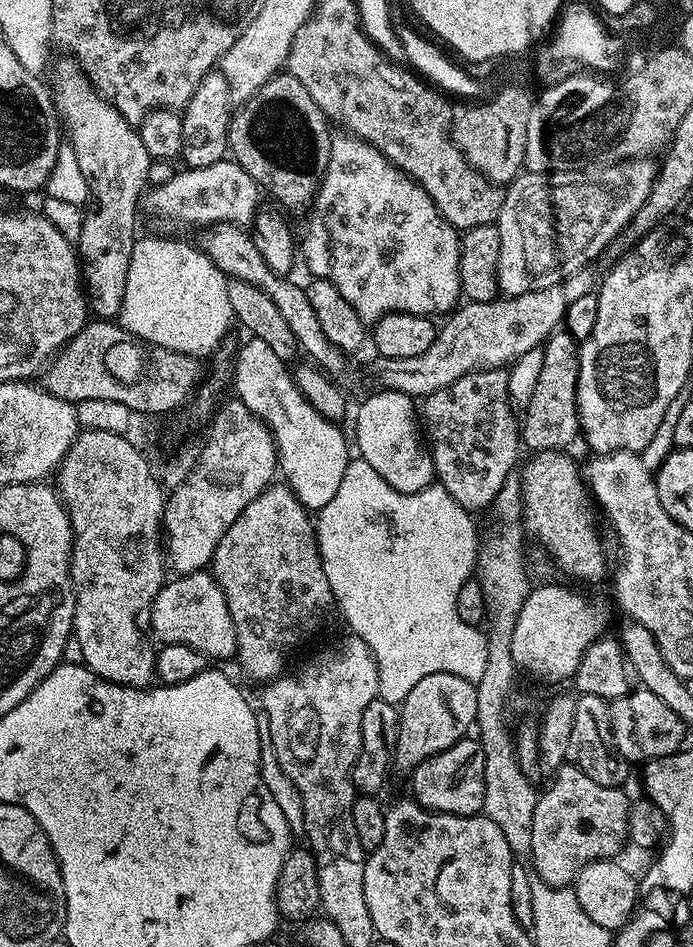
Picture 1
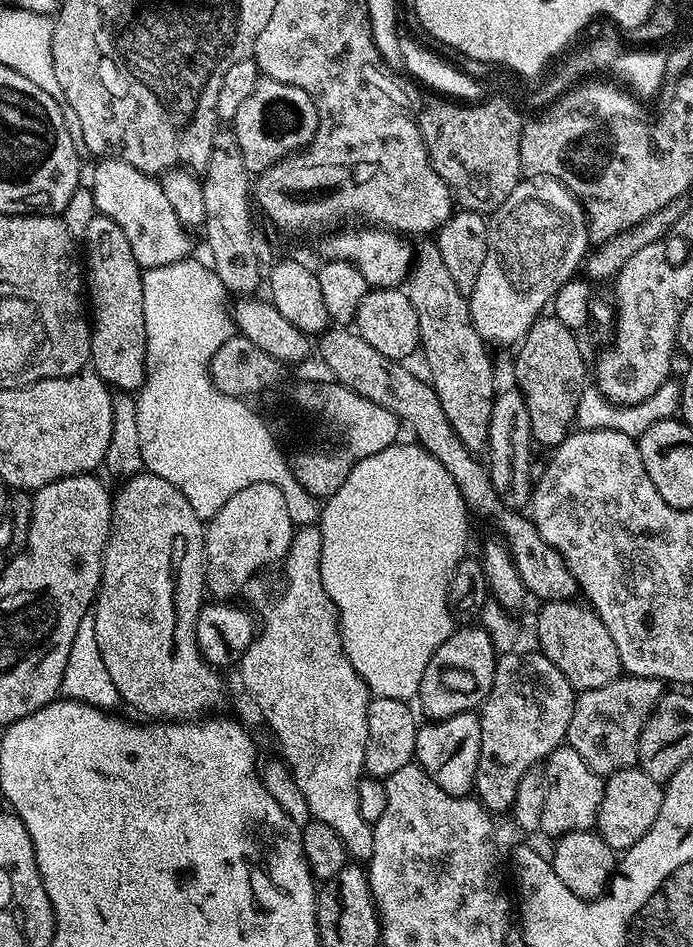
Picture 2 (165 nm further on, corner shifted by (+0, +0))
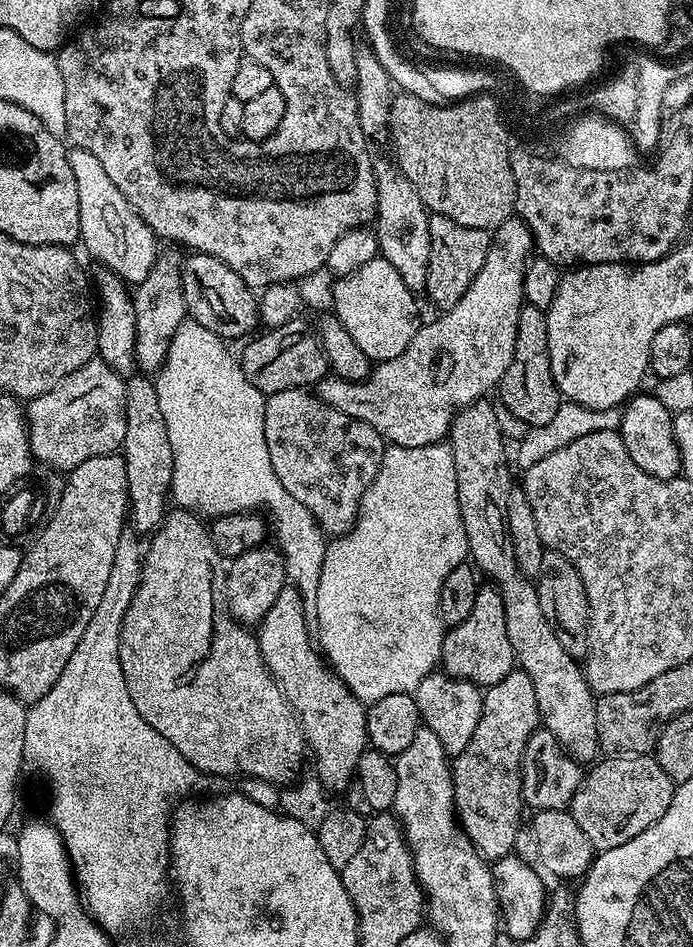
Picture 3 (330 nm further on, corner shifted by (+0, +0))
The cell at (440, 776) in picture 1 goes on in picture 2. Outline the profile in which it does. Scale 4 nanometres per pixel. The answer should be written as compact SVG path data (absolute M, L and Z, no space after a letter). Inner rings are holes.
M475 711L454 714L445 720L424 722L416 729L415 763L427 776L434 778L446 794L466 796L473 791L478 770L482 726Z

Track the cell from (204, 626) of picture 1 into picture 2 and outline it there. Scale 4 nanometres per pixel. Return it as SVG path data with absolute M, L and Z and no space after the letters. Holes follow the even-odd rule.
M256 482L252 486L243 487L206 524L204 583L207 595L220 602L236 598L259 568L275 560L276 563L283 561L290 550L293 531L290 510L286 510L286 498L278 486L270 486L270 482Z

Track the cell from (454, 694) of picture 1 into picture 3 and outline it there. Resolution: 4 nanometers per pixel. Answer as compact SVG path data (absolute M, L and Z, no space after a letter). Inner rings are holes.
M481 586L478 598L474 598L474 610L470 610L470 618L461 624L451 625L445 631L440 664L448 675L458 680L469 680L484 690L502 682L502 678L514 670L516 655L510 646L510 637L506 634L502 594L495 586Z

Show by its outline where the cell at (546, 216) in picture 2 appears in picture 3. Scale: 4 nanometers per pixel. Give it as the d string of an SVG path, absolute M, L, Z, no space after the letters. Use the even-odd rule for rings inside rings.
M513 218L502 222L502 226L498 226L491 233L488 241L488 249L486 250L486 262L482 262L482 270L478 270L478 278L474 278L474 282L470 282L470 290L466 290L466 294L462 294L462 298L458 302L458 306L447 309L437 320L421 323L420 328L414 334L414 338L410 338L410 346L406 346L406 350L402 354L398 354L398 358L390 358L389 360L381 360L373 367L369 376L358 382L350 382L346 378L338 378L334 375L323 376L314 386L314 394L326 406L330 406L334 410L342 410L342 414L350 414L350 418L358 418L362 422L366 422L380 436L383 436L389 445L397 444L398 446L430 446L431 444L439 444L447 437L450 426L452 425L452 417L457 411L465 408L467 404L474 404L477 400L487 397L488 391L495 389L499 385L500 379L506 374L506 370L510 366L510 362L514 358L514 342L518 334L518 318L520 317L521 308L525 307L524 299L524 276L528 272L528 261L534 256L534 237L530 229L524 225L523 220Z

